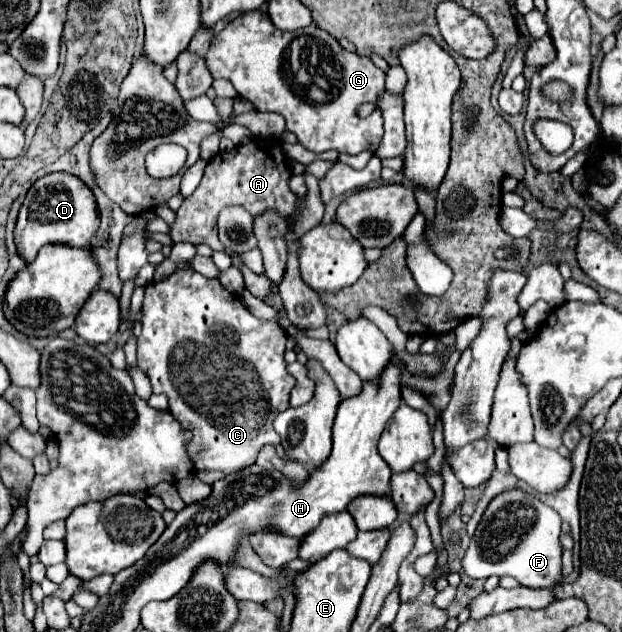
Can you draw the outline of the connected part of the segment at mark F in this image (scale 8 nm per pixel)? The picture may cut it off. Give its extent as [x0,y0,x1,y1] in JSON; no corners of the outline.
[463,487,561,587]

